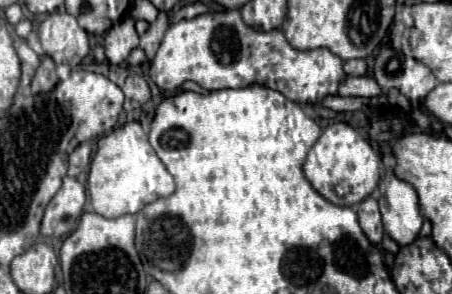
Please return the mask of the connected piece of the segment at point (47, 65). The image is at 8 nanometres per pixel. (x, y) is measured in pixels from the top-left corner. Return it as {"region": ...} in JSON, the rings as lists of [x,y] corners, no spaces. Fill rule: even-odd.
{"region":[[[43,54],[41,56],[41,64],[31,80],[31,90],[37,94],[37,92],[47,92],[51,90],[55,84],[59,82],[57,74],[55,74],[55,62],[51,60],[51,56]]]}

